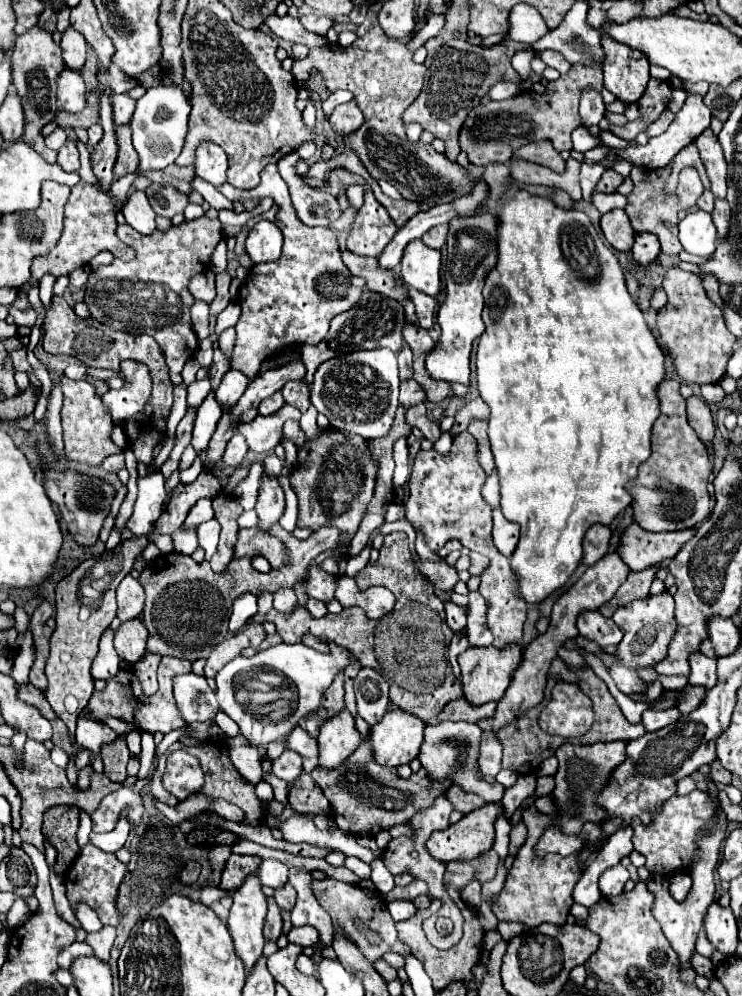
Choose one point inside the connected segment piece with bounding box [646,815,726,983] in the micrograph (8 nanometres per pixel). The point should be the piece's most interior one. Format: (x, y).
(680, 922)

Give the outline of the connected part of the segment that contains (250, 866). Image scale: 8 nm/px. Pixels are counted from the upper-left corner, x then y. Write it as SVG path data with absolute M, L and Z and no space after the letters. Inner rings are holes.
M230 855L222 873L222 889L238 889L244 885L246 877L258 875L258 865L262 863L256 855Z

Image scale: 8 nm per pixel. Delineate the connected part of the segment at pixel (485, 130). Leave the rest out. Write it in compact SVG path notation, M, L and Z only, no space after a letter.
M572 65L568 73L560 75L560 79L550 81L546 93L542 95L536 91L524 91L504 101L478 105L468 113L462 125L460 149L468 153L468 159L474 165L506 163L518 147L542 139L550 141L556 151L570 151L570 133L582 125L578 115L578 101L582 91L588 87L602 91L602 69L598 69L598 65Z

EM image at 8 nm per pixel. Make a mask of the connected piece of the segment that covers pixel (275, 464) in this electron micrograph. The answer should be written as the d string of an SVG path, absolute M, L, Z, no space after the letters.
M272 453L272 455L266 455L266 457L264 457L264 467L266 467L266 475L278 477L280 471L282 471L282 467L284 467L284 463Z

